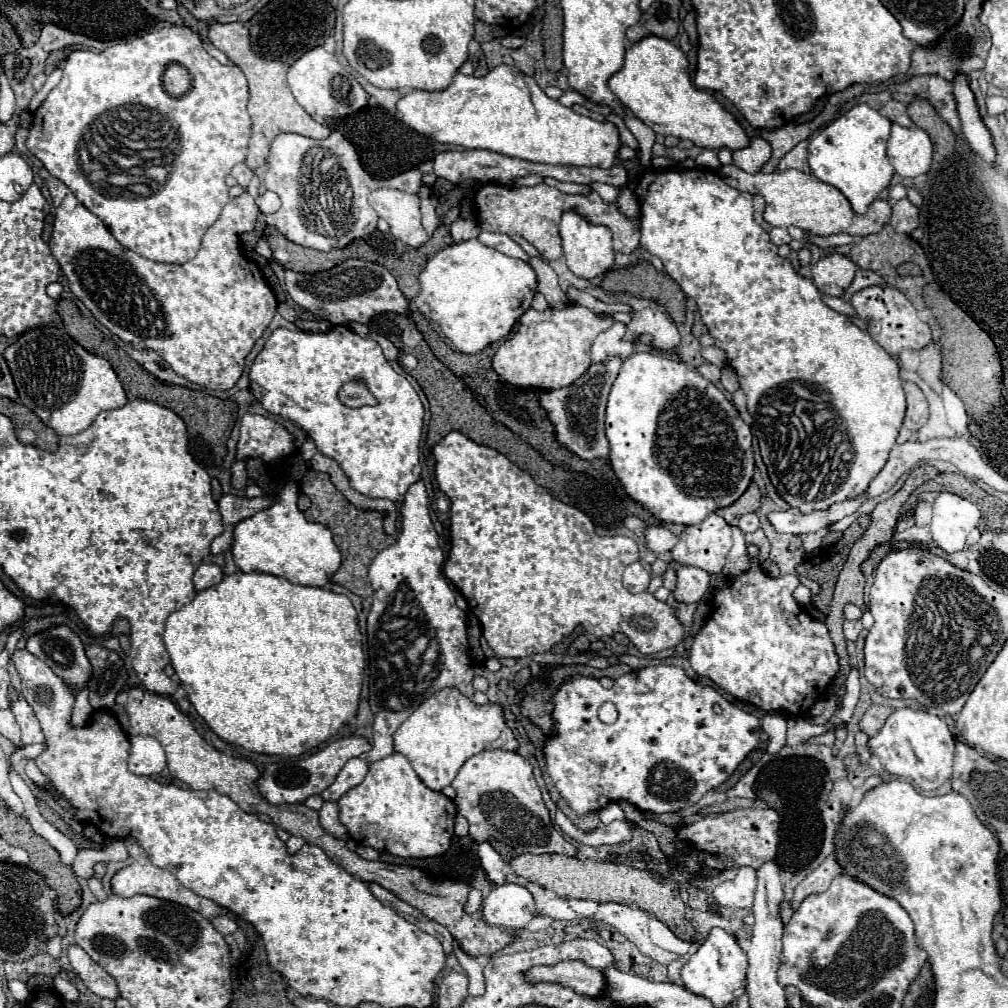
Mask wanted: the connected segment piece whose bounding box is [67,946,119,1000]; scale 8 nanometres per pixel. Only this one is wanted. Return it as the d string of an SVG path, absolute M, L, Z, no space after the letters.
M71 946L67 952L73 970L79 974L79 978L83 980L83 984L99 998L109 998L109 1000L117 1000L119 998L119 988L115 984L115 978L111 974L107 974L99 964L95 964L89 954L79 948L79 946Z

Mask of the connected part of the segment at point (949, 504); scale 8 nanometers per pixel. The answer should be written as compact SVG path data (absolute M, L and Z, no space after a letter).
M941 492L933 502L931 534L941 550L947 554L963 550L967 534L979 524L979 508L951 492Z

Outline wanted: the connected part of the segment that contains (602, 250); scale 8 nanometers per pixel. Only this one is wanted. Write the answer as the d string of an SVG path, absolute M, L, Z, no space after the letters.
M565 212L559 224L559 232L563 240L563 254L565 254L567 266L575 276L591 280L605 274L613 266L615 252L611 248L611 232L605 226L593 226L583 216L575 212Z

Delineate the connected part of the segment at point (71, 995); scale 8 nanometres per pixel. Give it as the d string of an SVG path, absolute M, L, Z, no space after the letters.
M55 976L55 988L57 988L57 992L65 998L65 1000L69 1000L69 1002L75 1002L77 998L79 998L79 992L77 992L77 988L67 980L67 978L63 978L63 976Z

